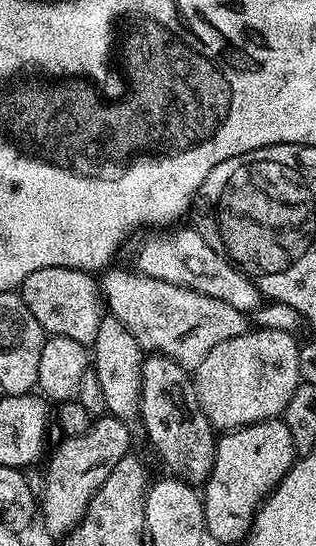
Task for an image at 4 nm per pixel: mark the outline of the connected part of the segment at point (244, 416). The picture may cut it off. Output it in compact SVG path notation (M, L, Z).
M255 328L243 332L205 354L205 362L194 369L193 379L201 410L216 430L244 428L262 420L282 417L299 385L300 341L290 332Z

